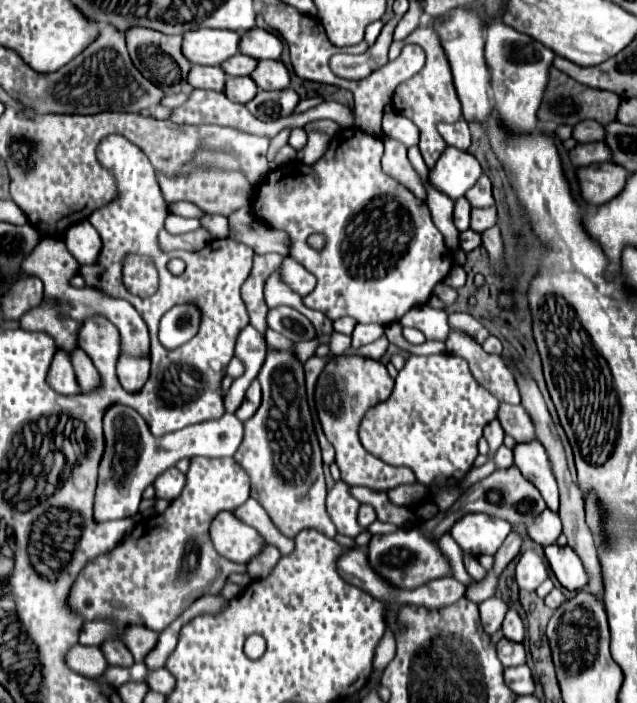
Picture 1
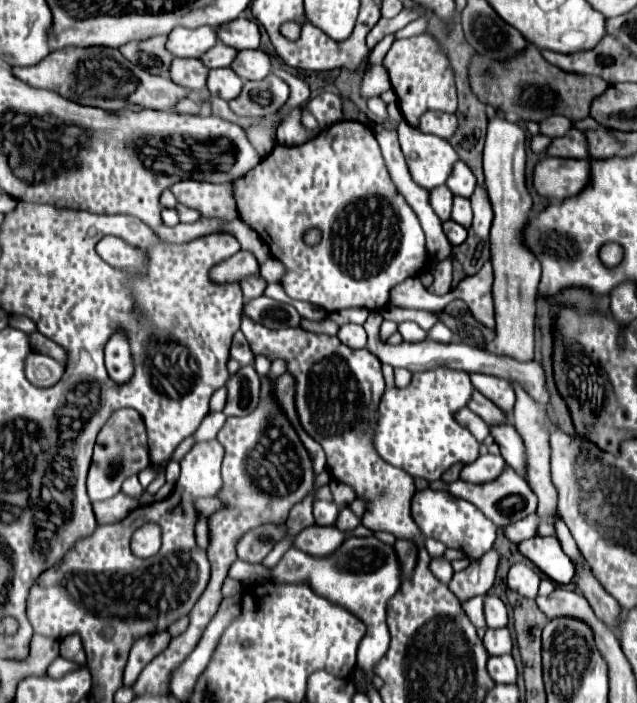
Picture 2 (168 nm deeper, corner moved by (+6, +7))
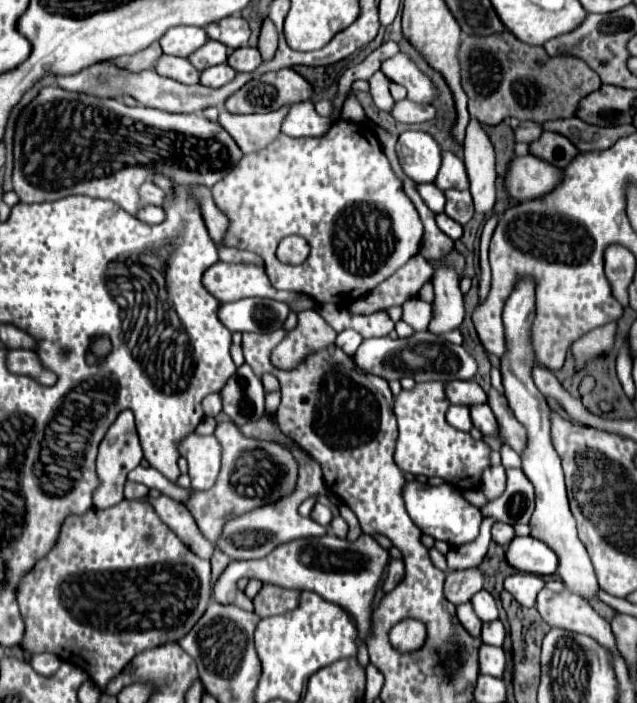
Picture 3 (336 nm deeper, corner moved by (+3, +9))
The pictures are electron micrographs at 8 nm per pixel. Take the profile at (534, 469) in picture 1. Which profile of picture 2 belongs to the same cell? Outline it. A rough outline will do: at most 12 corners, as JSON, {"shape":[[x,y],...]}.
{"shape":[[490,425],[504,461],[524,473],[524,443],[514,425]]}

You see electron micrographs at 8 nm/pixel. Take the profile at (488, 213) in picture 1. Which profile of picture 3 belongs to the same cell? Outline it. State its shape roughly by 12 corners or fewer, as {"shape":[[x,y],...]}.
{"shape":[[445,191],[445,213],[465,225],[473,217],[469,191]]}

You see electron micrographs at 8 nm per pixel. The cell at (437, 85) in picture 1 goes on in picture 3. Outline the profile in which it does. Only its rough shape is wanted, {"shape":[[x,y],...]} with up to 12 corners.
{"shape":[[407,53],[383,61],[381,71],[407,89],[413,103],[433,103],[437,87]]}

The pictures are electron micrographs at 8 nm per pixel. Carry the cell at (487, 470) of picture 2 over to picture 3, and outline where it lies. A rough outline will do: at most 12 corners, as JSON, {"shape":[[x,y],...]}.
{"shape":[[503,465],[481,473],[481,491],[487,499],[499,497],[505,489]]}

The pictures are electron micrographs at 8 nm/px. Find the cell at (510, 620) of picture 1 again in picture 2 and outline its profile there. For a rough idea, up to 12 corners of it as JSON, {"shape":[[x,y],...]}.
{"shape":[[496,595],[484,597],[486,625],[506,627],[506,605]]}

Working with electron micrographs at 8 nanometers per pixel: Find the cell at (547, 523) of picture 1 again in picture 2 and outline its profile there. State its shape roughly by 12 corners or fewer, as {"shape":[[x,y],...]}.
{"shape":[[538,515],[504,527],[512,543],[536,537]]}

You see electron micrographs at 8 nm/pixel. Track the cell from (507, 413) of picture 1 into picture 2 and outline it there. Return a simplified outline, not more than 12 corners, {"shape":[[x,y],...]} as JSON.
{"shape":[[474,391],[468,409],[486,423],[504,423],[506,415]]}

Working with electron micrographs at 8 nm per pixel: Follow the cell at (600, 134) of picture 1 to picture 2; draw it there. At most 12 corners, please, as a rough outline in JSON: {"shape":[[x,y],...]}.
{"shape":[[562,115],[540,121],[540,133],[562,137],[572,129],[572,121]]}

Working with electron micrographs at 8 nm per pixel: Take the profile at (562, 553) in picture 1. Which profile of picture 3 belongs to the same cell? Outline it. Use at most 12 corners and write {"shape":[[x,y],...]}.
{"shape":[[515,537],[507,561],[519,571],[557,573],[557,555],[535,537]]}

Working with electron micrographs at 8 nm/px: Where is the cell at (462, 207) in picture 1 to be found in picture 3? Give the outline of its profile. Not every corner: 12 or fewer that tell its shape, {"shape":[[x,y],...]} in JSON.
{"shape":[[433,183],[417,185],[427,207],[437,215],[445,209],[445,193]]}

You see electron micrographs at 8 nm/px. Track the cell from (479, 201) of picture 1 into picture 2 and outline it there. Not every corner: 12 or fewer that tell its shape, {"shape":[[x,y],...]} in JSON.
{"shape":[[458,161],[446,181],[446,187],[460,197],[470,197],[476,179]]}

